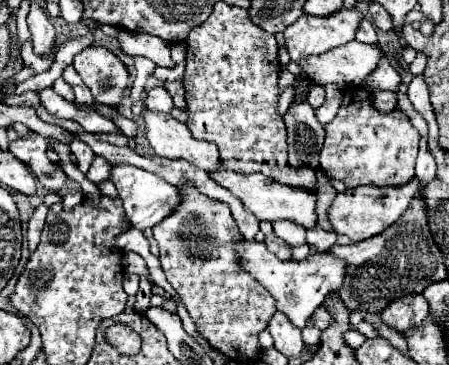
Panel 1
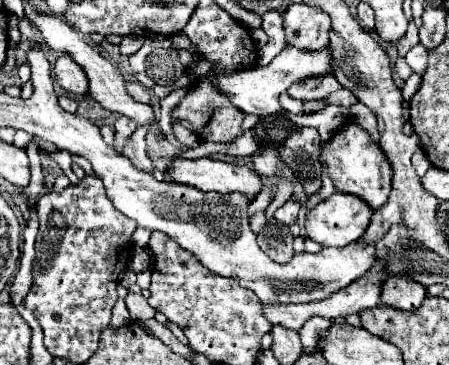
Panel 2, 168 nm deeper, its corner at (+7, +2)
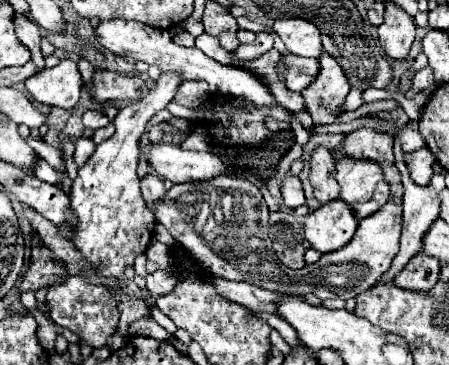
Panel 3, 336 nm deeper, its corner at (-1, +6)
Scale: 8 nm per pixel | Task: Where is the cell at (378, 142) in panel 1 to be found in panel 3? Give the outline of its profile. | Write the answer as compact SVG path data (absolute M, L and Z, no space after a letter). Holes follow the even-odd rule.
M344 156L336 162L336 180L340 184L340 200L352 206L358 220L374 214L388 202L390 188L376 162Z

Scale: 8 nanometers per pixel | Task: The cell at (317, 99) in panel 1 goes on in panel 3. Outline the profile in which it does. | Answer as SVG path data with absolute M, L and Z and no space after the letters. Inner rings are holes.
M282 52L284 62L284 82L286 88L292 92L300 92L306 88L318 74L318 60L316 58L302 58L290 52Z

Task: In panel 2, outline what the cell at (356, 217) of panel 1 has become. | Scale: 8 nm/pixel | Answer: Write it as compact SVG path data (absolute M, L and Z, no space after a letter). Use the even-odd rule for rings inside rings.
M334 192L330 198L320 202L314 210L306 214L306 234L310 240L322 244L322 246L346 246L350 242L356 242L366 232L374 210L364 204L358 196L352 194L340 194Z

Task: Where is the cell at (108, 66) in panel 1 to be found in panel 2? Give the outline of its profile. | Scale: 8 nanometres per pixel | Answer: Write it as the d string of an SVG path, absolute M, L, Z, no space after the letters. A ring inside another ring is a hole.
M60 56L56 60L54 74L64 90L70 90L82 96L88 94L88 78L84 76L84 70L70 56Z

